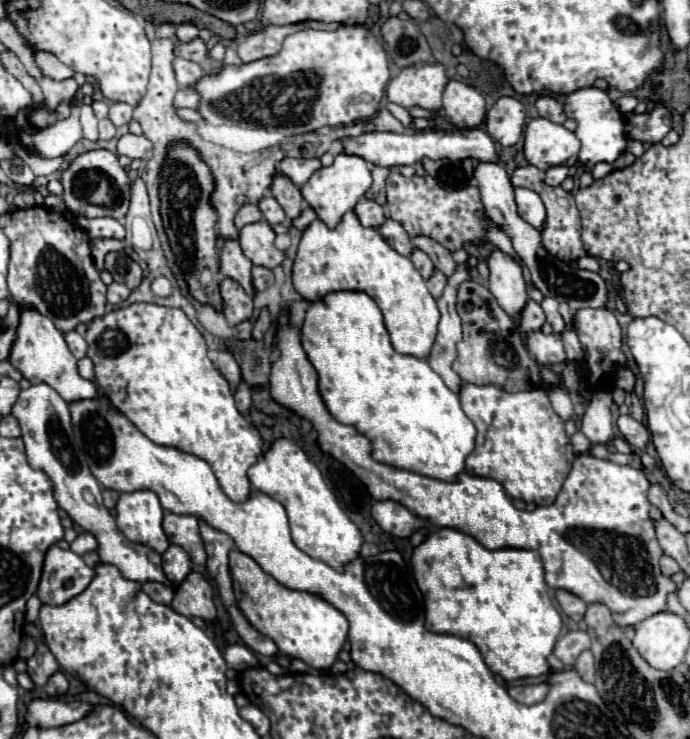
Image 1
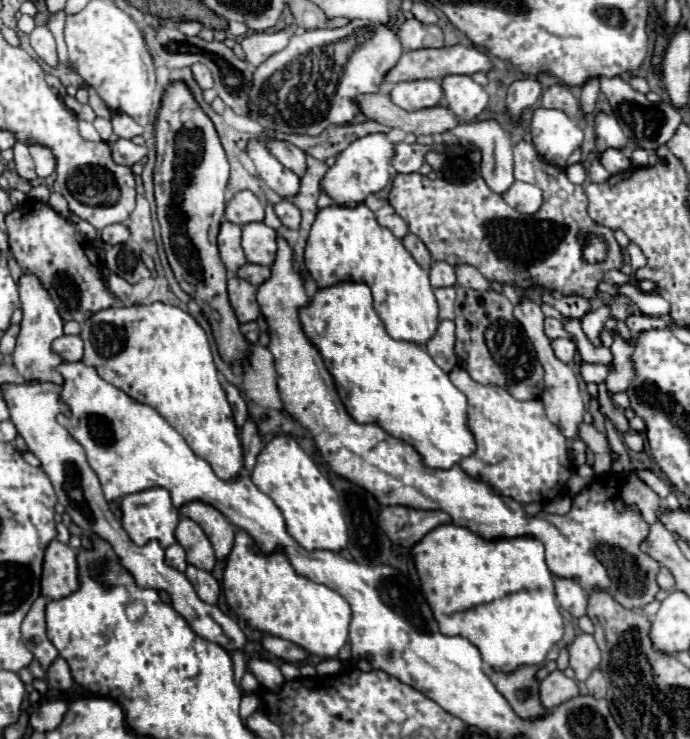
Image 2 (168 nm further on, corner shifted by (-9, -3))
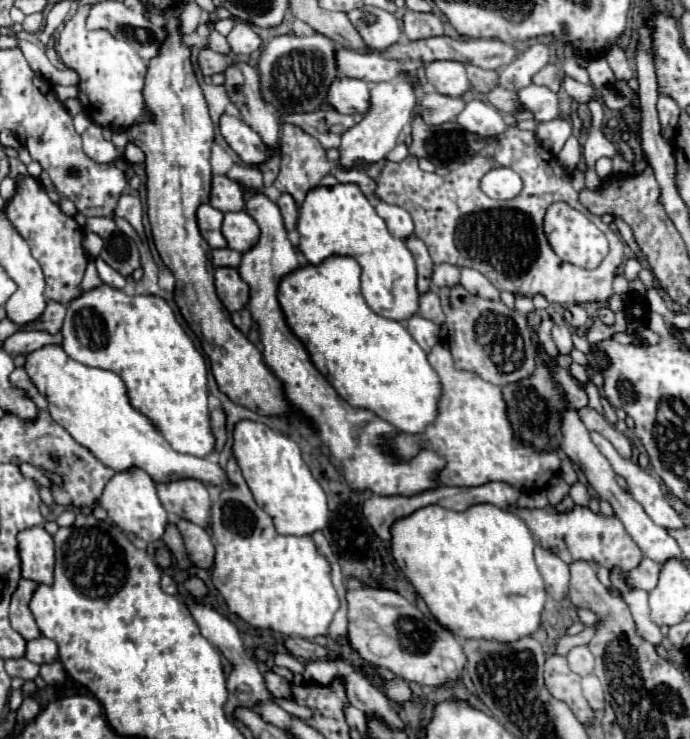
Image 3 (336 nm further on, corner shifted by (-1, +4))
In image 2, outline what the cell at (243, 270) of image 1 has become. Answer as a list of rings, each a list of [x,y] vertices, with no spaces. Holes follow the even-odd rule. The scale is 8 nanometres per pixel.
[[[226,220],[220,224],[218,248],[220,248],[222,262],[230,272],[236,272],[240,266],[246,264],[246,256],[240,246],[240,236],[242,236],[242,230],[238,224],[232,224]]]

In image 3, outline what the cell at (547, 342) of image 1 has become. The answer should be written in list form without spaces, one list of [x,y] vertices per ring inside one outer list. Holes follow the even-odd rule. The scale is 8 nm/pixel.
[[[556,325],[556,327],[552,329],[552,337],[554,337],[554,343],[556,343],[556,347],[558,347],[558,351],[560,351],[562,355],[570,353],[570,349],[572,349],[570,327],[566,327],[566,325]]]

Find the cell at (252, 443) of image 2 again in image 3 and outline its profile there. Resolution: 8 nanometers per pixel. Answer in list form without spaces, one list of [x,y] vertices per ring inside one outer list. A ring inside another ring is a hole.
[[[230,457],[226,465],[226,473],[230,481],[236,485],[236,489],[222,491],[212,505],[212,543],[216,547],[212,581],[218,593],[228,603],[228,609],[238,617],[242,617],[252,627],[272,629],[282,635],[302,637],[308,641],[316,637],[324,637],[328,633],[334,613],[340,607],[336,589],[330,581],[330,563],[322,555],[318,555],[312,537],[290,537],[290,535],[276,533],[272,517],[256,505],[242,477],[236,457]]]

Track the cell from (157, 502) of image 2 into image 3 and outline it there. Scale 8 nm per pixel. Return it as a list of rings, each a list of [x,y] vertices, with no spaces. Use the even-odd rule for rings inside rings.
[[[134,469],[134,473],[116,473],[104,487],[104,493],[100,497],[100,507],[108,511],[108,517],[126,535],[134,535],[146,543],[160,541],[168,527],[168,513],[158,499],[156,483],[148,473],[142,473],[142,469]]]

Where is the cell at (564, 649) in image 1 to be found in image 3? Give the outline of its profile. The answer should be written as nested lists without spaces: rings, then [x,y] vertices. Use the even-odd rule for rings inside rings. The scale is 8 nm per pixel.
[[[578,645],[568,653],[568,665],[578,675],[588,675],[594,671],[594,657],[586,645]]]

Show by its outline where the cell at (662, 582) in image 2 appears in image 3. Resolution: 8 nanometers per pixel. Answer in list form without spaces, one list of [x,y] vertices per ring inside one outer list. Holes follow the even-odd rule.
[[[642,559],[642,565],[638,565],[638,569],[634,569],[634,573],[630,573],[630,577],[626,579],[626,583],[628,583],[632,589],[652,591],[652,589],[658,585],[660,569],[662,569],[662,565],[658,565],[656,561]]]

